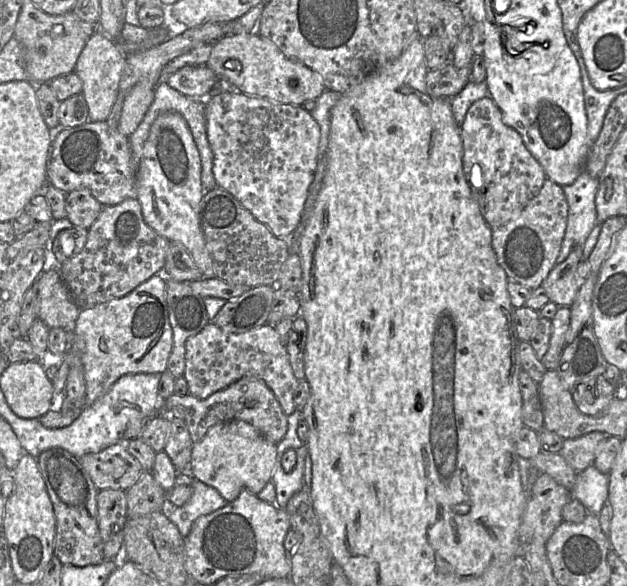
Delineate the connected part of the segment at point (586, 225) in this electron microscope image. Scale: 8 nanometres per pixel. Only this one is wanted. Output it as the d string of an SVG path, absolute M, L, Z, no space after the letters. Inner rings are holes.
M583 171L573 184L563 186L568 203L565 236L556 264L564 262L575 247L583 246L593 228L598 224L595 198L599 179Z

